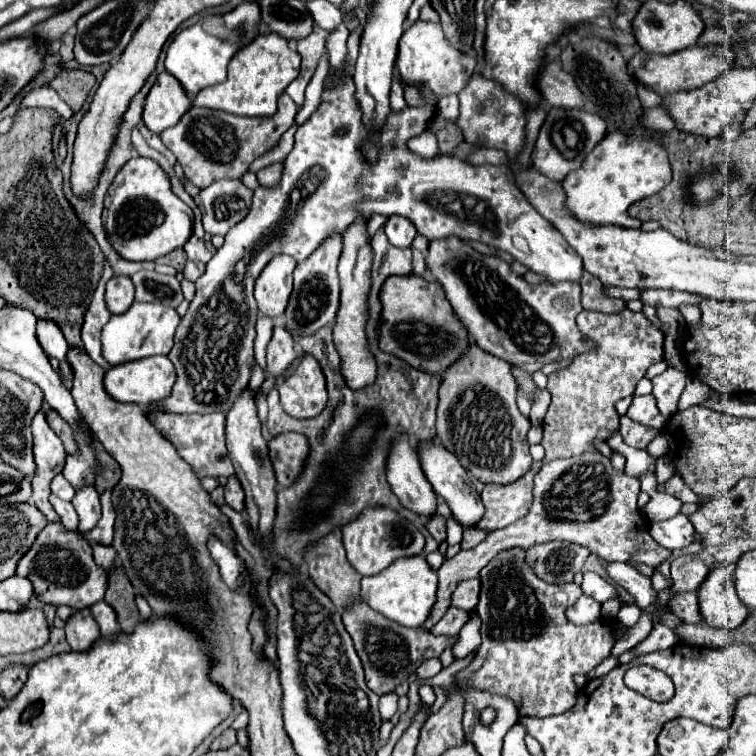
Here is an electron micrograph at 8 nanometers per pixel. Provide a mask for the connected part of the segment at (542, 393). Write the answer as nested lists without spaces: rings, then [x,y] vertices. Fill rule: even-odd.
[[[539,390],[535,392],[535,400],[533,400],[533,408],[531,408],[531,424],[537,424],[537,418],[545,418],[545,412],[549,408],[551,396],[547,390]]]

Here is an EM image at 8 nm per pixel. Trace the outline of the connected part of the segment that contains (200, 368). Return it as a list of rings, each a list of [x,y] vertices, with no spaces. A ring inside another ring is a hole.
[[[349,76],[347,80],[343,80],[337,88],[333,88],[333,92],[323,92],[323,102],[319,110],[309,118],[307,124],[299,126],[295,132],[295,146],[285,160],[283,178],[279,186],[255,190],[249,214],[227,232],[225,244],[207,262],[207,272],[195,282],[197,286],[195,298],[191,300],[187,314],[181,318],[181,324],[175,334],[175,346],[169,352],[169,360],[173,362],[177,372],[173,392],[169,400],[161,400],[161,404],[153,404],[151,408],[161,408],[161,412],[173,412],[173,414],[229,412],[229,408],[237,400],[237,394],[241,394],[247,388],[251,380],[251,368],[255,366],[253,340],[255,340],[255,322],[259,310],[253,298],[253,284],[257,276],[267,266],[267,262],[277,254],[289,254],[297,262],[305,260],[325,240],[325,236],[329,236],[329,232],[343,234],[343,230],[357,218],[357,214],[371,216],[377,212],[383,216],[391,216],[391,214],[405,216],[417,226],[417,232],[423,234],[427,240],[459,236],[463,240],[481,242],[481,230],[483,230],[487,246],[509,252],[529,270],[543,274],[547,282],[561,282],[561,280],[579,282],[583,272],[581,256],[577,256],[577,252],[565,242],[561,232],[555,226],[551,226],[549,220],[545,220],[539,212],[535,212],[535,208],[523,198],[523,194],[513,182],[511,170],[505,164],[473,166],[453,156],[441,156],[429,160],[409,152],[409,148],[405,146],[407,140],[427,130],[427,122],[429,118],[435,116],[435,104],[439,100],[435,94],[423,88],[421,92],[429,100],[425,106],[421,108],[407,106],[401,112],[391,112],[391,116],[387,118],[383,134],[377,138],[377,144],[381,146],[381,160],[377,164],[365,162],[359,150],[359,144],[365,138],[369,138],[371,132],[361,122],[361,110],[357,108],[357,100],[353,96],[355,94],[353,78]],[[293,190],[299,196],[295,206],[291,204]]]

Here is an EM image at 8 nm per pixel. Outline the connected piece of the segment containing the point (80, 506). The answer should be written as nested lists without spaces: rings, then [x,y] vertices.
[[[85,486],[85,488],[77,490],[75,498],[73,498],[73,506],[79,514],[79,534],[83,536],[101,518],[101,502],[99,502],[97,490],[93,486]]]

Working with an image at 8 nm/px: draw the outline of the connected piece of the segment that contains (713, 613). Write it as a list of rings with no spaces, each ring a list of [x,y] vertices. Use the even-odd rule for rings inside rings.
[[[713,568],[697,590],[701,618],[715,628],[737,628],[749,610],[737,598],[731,568]]]

